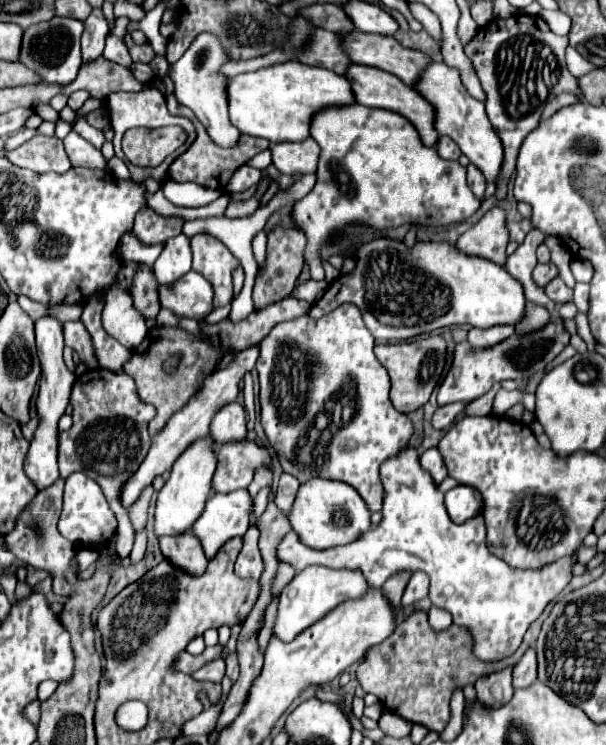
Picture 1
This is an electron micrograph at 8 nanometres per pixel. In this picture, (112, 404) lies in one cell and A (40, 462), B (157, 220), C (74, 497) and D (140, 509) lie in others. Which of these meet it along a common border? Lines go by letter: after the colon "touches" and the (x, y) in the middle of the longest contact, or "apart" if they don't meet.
A: touches (58, 455)
B: apart
C: touches (103, 494)
D: touches (131, 524)

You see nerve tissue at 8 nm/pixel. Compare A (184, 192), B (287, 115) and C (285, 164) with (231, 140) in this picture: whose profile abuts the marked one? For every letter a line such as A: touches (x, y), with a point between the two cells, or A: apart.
A: apart
B: touches (227, 109)
C: apart

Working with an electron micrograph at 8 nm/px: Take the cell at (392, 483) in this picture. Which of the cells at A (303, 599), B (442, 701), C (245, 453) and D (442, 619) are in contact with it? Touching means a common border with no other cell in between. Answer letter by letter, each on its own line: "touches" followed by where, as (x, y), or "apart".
A: touches (338, 568)
B: touches (492, 660)
C: apart
D: touches (445, 610)

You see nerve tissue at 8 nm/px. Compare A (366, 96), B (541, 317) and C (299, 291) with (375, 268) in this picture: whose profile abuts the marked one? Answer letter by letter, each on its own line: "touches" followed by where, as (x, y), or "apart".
A: apart
B: touches (523, 314)
C: touches (322, 296)

